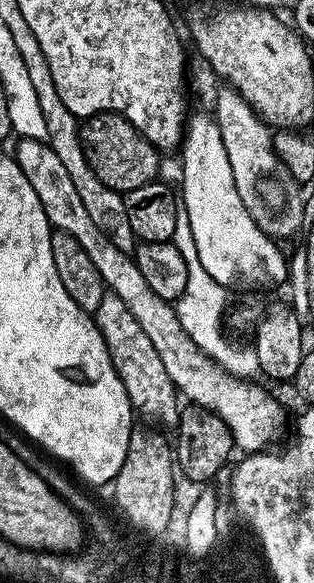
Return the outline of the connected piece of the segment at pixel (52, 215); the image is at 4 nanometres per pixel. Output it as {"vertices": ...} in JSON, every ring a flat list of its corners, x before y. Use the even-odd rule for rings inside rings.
{"vertices":[[36,139,38,140,20,141,16,159,20,170,24,170,24,178,32,182,32,190,36,190,36,198,40,198,40,206,51,229,72,234,72,238,80,242,84,254,92,258,92,266,96,266,102,283,109,292,116,294,116,298,124,301,128,310,132,310,136,322,140,322,144,334,148,334,152,346,156,346,156,354,160,354,160,362,164,362,164,370,168,370,168,378,172,378,179,393,189,403,198,404,224,418,234,439,234,447,239,453,267,451,286,424,286,416,282,413,277,398,254,384,256,382,226,372,210,356,199,350,196,342,188,338,188,330,180,326,177,307,171,301,160,298,160,294,156,294,156,290,152,290,152,286,144,282,144,274,140,274,137,259,131,253,108,242,104,230,100,230,100,226,96,226,96,222,92,222,88,215,88,209,82,204,76,186,68,175,68,169,62,165,60,158,56,158,45,139]]}

